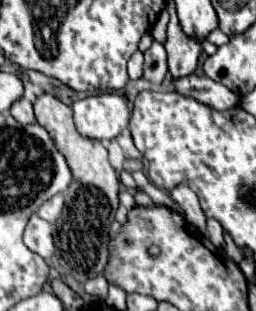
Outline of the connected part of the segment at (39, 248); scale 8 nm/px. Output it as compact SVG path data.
M31 215L27 227L25 227L25 237L23 237L25 245L41 255L43 259L51 257L53 251L55 251L55 245L53 245L53 231L51 231L51 225L47 221L43 221L41 217L37 215Z

